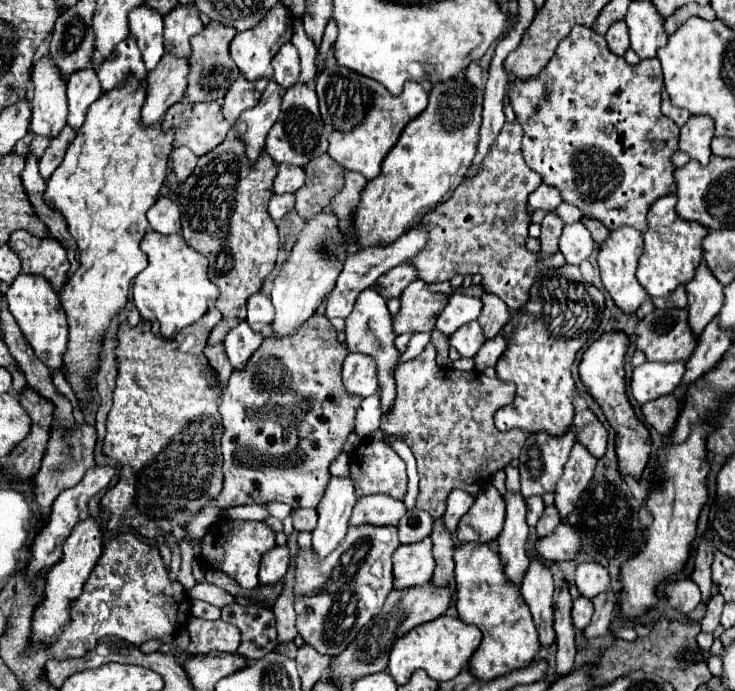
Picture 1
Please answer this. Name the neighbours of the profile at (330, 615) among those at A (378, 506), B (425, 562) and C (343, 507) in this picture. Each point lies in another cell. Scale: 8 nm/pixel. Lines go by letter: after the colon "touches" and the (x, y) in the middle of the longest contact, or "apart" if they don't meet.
A: touches (373, 524)
B: touches (392, 567)
C: touches (332, 549)

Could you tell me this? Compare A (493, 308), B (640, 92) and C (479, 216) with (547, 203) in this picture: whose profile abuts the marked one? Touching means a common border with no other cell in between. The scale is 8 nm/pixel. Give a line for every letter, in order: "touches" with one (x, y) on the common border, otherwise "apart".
A: apart
B: touches (556, 188)
C: touches (532, 191)

